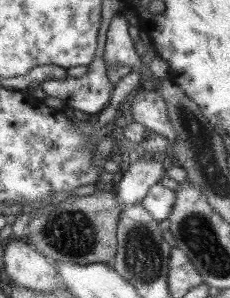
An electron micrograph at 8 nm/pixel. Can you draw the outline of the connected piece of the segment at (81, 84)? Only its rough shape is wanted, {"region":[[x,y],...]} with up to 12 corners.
{"region":[[101,59],[79,78],[38,83],[88,117],[102,112],[115,88]]}

